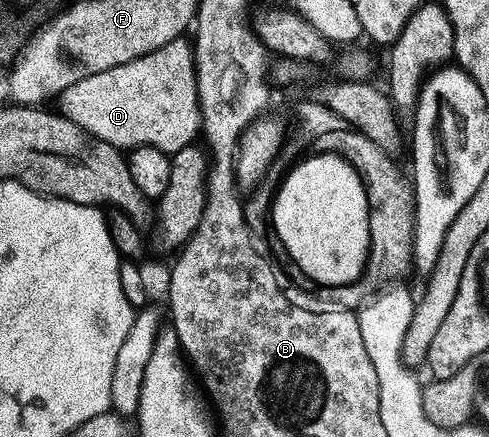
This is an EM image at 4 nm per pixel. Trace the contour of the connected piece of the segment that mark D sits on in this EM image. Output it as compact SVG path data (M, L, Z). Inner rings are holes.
M181 36L164 47L132 59L129 63L118 64L108 71L88 75L77 83L71 84L58 95L59 113L63 114L78 128L93 134L106 144L121 148L133 146L153 146L169 156L177 154L182 148L193 145L201 133L200 101L196 91L196 55L191 41Z

